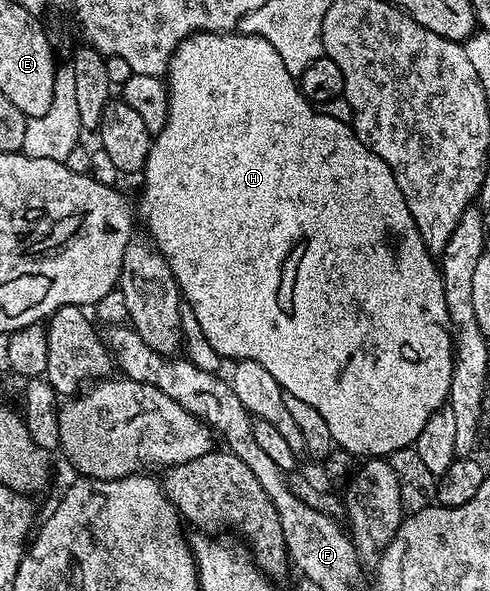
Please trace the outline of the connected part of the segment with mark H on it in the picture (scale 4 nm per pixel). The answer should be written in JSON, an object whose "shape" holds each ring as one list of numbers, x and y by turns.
{"shape":[[236,30,231,32,196,32,192,36,187,36,176,47,166,73,166,119,163,121,162,127,164,129,160,133,158,131,155,133,152,149,147,162,144,164,142,173,144,193,140,196,140,212,144,215,145,222,148,223,149,233,147,232,147,235,156,245,156,249,168,259,172,277,179,284,183,299,187,303,188,300,192,303,189,304,190,310,198,318,198,324,202,326,202,332,206,334,206,340,214,346,216,353,222,358,228,359,229,356,229,361,232,362,253,360,266,366,266,370,270,370,270,374,274,374,274,378,285,392,294,394,294,398,302,398,302,402,310,402,310,406,314,406,318,410,318,414,322,414,322,418,326,418,326,426,330,426,333,445,345,450,353,457,387,458,394,450,415,445,427,420,446,404,448,398,454,355,452,347,453,324,446,308,446,294,442,284,440,265,434,259,433,253,429,252,428,247,424,245,422,233,418,230,418,226,410,214,410,206,406,206,406,198,402,198,402,190,398,190,398,182,394,178,390,166,386,166,386,162,382,162,382,158,378,158,378,154,374,154,357,138,356,130,351,123,344,123,338,118,332,118,329,114,320,112,317,105,313,104,311,100,307,100,303,90,300,89,297,77,292,76,290,70,286,70,286,62,282,62,282,54,278,54,278,50,274,50,274,46,266,38,255,36,250,32]]}

